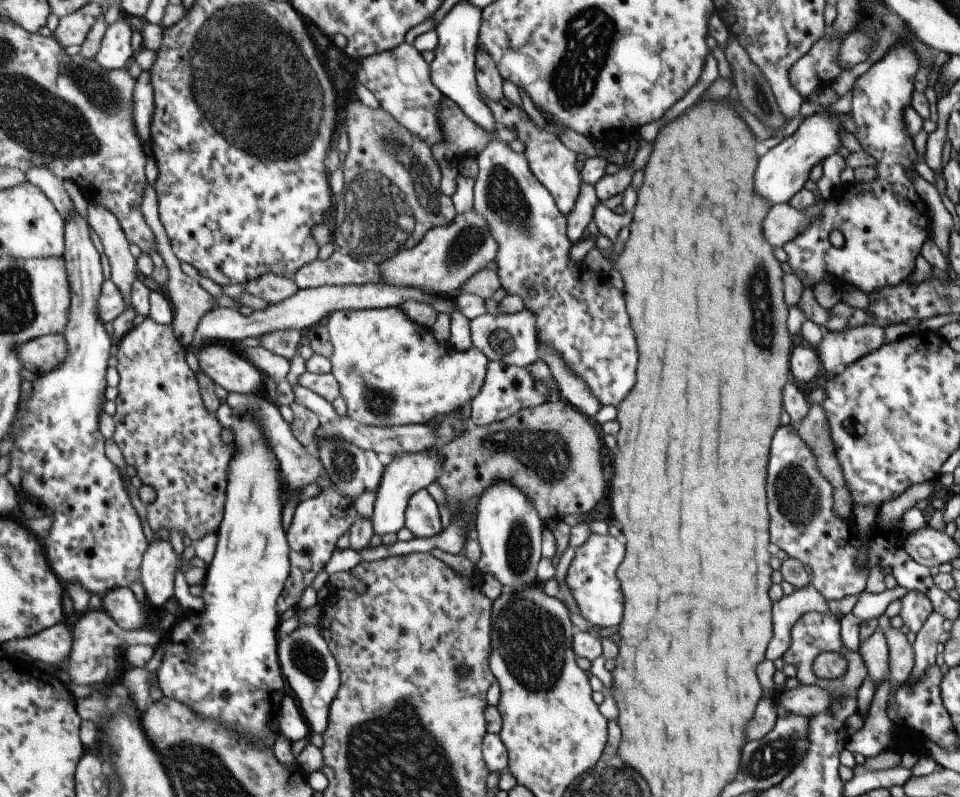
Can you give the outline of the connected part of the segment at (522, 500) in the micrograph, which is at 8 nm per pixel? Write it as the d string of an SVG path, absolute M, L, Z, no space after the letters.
M495 481L479 493L474 516L474 537L478 540L480 558L476 563L481 574L490 572L500 582L501 593L519 591L522 586L539 583L536 566L540 559L540 544L543 541L543 528L540 516L532 505L532 500L511 481Z

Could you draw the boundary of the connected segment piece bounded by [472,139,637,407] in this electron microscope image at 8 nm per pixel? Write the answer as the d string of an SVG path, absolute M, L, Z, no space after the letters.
M492 139L485 149L483 149L476 157L478 164L478 171L474 178L474 185L472 188L472 209L486 220L487 228L493 240L497 243L497 252L495 253L494 260L497 270L497 275L500 289L505 294L515 294L517 298L521 298L523 302L523 310L525 312L532 312L531 316L535 317L534 331L536 332L536 340L542 343L543 347L547 347L555 351L564 364L576 374L590 390L590 393L598 400L600 406L611 405L617 406L625 394L631 390L633 380L635 380L635 364L637 364L637 350L635 350L635 338L633 338L633 330L629 324L629 318L625 314L625 306L623 306L623 296L620 290L614 289L608 283L607 276L601 276L596 272L589 270L582 270L581 262L570 261L568 259L569 249L572 247L571 241L566 235L566 217L559 212L556 207L553 197L547 192L547 189L533 176L529 170L525 155L523 153L512 152L507 143L501 142L498 139Z

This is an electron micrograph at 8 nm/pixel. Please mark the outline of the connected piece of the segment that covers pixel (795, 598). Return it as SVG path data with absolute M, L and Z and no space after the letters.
M809 582L801 588L794 588L788 595L783 595L773 603L773 638L767 646L765 658L775 660L789 648L791 625L806 612L831 613L827 610L823 595Z

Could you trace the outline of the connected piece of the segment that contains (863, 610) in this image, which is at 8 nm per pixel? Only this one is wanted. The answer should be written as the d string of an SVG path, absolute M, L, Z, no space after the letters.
M899 585L889 590L885 589L877 594L863 590L857 594L857 601L850 611L861 621L874 617L877 618L883 615L887 604L897 599L900 600L906 593L906 588Z

